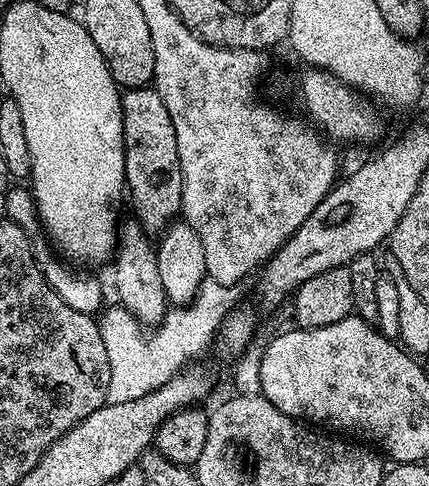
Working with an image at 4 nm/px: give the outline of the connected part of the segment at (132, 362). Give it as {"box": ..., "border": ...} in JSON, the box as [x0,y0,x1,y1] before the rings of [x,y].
{"box":[98,280,236,404],"border":[[[205,280],[204,285],[198,291],[198,295],[190,304],[183,307],[169,308],[161,325],[155,326],[147,337],[145,330],[137,323],[132,315],[118,303],[112,303],[108,310],[105,308],[99,314],[98,320],[102,331],[102,343],[106,346],[106,359],[110,359],[110,391],[108,392],[108,404],[130,403],[134,399],[142,399],[149,389],[155,389],[162,381],[169,381],[173,375],[181,372],[191,357],[200,357],[208,349],[208,344],[213,344],[217,336],[220,323],[233,312],[236,301],[235,288],[227,285],[219,285],[210,280]]]}

